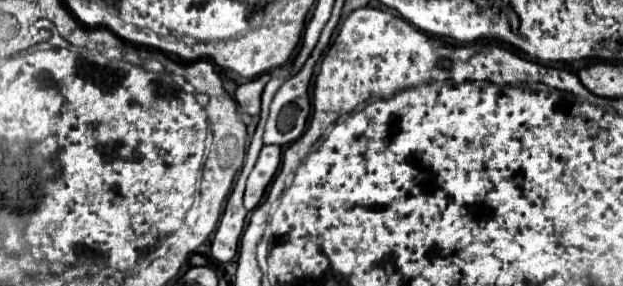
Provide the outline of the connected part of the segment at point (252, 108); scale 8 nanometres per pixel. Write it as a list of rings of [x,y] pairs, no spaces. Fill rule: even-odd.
[[[260,75],[258,79],[242,83],[236,89],[234,97],[236,97],[236,101],[244,113],[254,115],[254,117],[260,115],[260,95],[262,95],[262,89],[268,83],[268,79],[270,79],[270,75]]]

